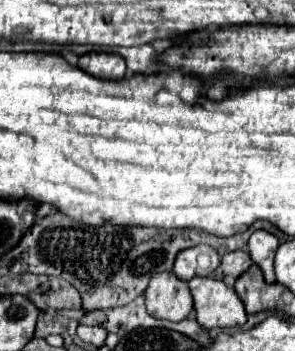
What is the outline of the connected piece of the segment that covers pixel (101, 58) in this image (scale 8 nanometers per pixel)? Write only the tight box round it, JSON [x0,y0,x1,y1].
[78,52,126,80]

